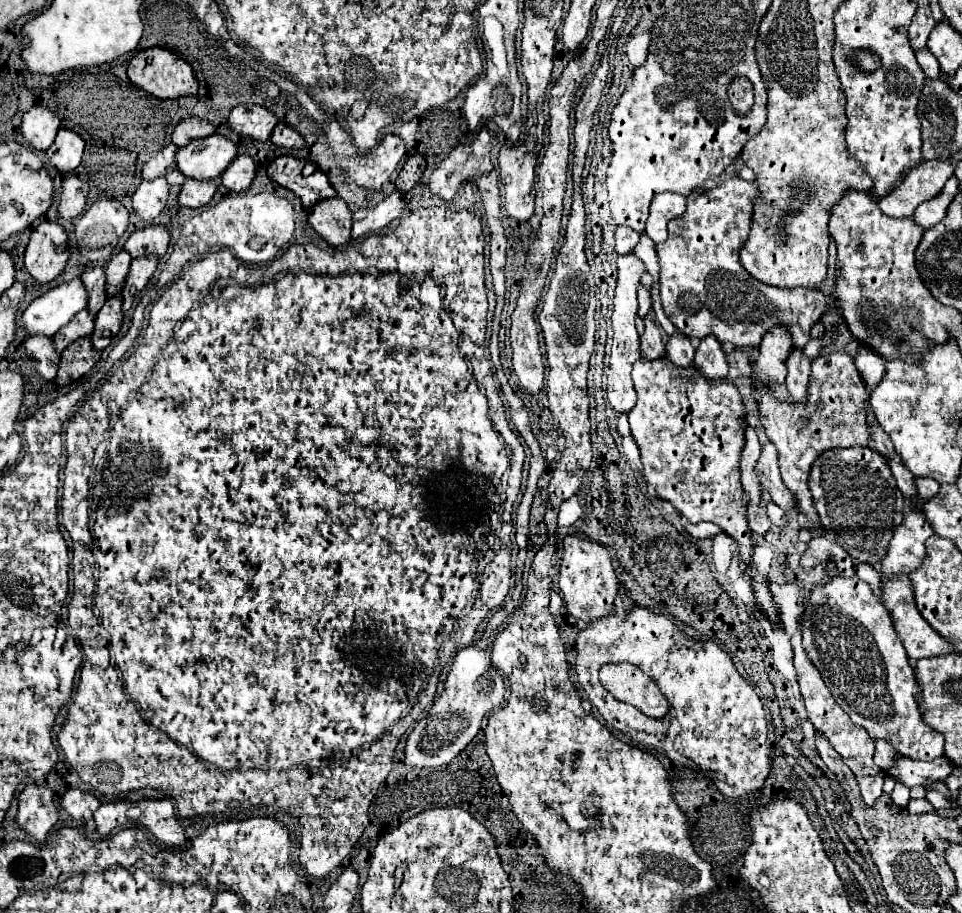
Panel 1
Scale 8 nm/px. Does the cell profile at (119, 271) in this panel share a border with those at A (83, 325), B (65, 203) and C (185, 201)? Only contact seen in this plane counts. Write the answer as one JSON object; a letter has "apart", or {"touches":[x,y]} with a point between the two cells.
{"A":"apart","B":"apart","C":"apart"}

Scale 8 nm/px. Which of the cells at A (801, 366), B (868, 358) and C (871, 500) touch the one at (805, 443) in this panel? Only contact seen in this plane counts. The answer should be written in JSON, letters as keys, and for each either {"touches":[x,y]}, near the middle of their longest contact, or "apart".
{"A":{"touches":[808,386]},"B":{"touches":[861,376]},"C":{"touches":[812,466]}}

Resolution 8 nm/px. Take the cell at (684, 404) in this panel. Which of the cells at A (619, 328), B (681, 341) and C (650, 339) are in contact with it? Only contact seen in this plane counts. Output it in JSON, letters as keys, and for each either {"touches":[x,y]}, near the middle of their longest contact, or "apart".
{"A":{"touches":[633,384]},"B":{"touches":[677,364]},"C":{"touches":[654,358]}}

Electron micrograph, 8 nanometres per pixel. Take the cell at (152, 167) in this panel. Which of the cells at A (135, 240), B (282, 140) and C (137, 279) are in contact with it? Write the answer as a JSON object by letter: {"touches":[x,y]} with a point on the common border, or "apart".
{"A":"apart","B":"apart","C":"apart"}

